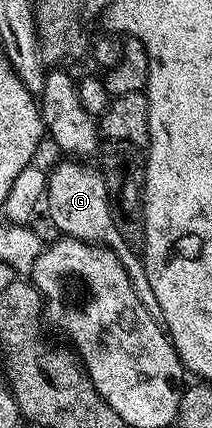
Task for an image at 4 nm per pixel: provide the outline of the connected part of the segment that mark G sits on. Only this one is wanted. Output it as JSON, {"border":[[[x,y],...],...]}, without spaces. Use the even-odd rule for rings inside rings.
{"border":[[[63,159],[63,162],[47,173],[47,192],[45,194],[45,213],[60,230],[62,236],[75,237],[79,241],[90,241],[100,247],[106,247],[119,258],[129,275],[129,283],[133,283],[133,291],[137,291],[137,299],[157,319],[162,318],[161,303],[157,303],[157,295],[153,295],[153,287],[149,287],[149,275],[145,275],[145,267],[140,254],[135,253],[121,239],[121,231],[115,226],[116,214],[113,212],[111,197],[107,193],[107,182],[102,172],[94,168],[82,169],[75,159]],[[95,172],[95,173],[94,173]]]}

